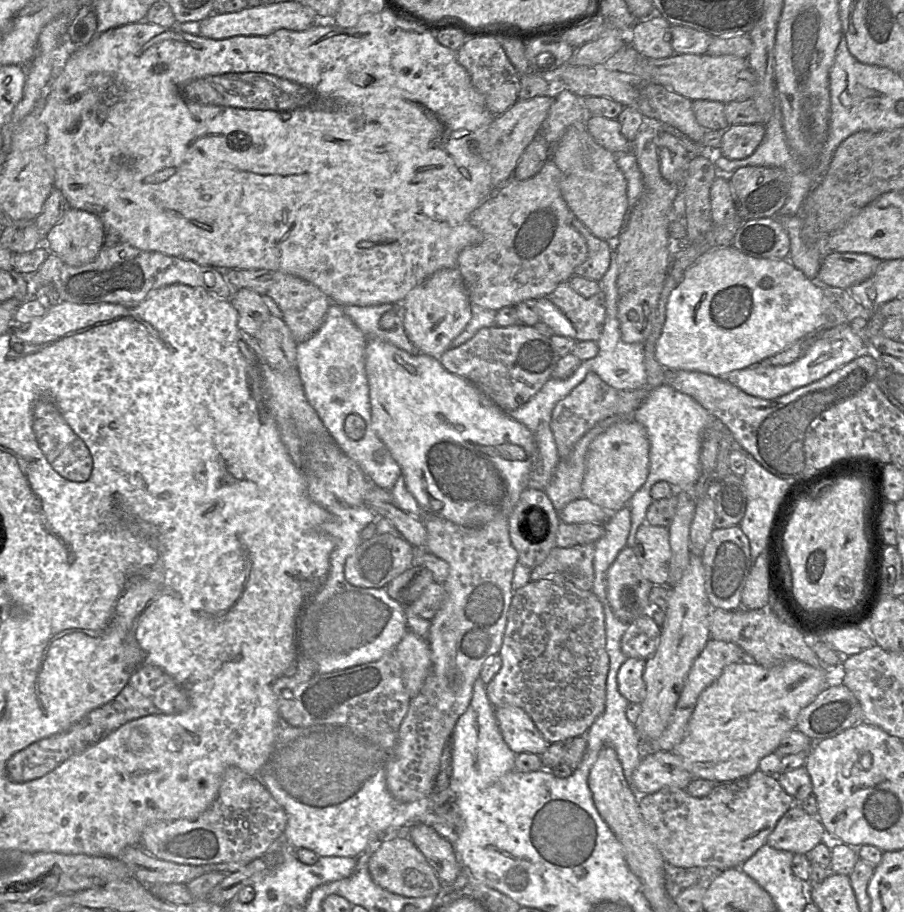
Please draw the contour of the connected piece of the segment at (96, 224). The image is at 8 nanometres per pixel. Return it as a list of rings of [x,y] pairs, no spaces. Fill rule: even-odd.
[[[68,207],[60,222],[45,237],[45,245],[50,253],[55,254],[65,264],[82,266],[98,255],[103,246],[105,234],[104,224],[95,214]]]

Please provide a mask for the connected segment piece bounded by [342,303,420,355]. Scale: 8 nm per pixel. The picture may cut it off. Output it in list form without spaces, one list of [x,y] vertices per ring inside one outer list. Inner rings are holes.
[[[400,303],[342,305],[342,307],[344,313],[367,338],[380,339],[410,354],[419,354],[419,349],[408,338],[402,326],[403,321],[395,313],[395,305],[398,304]],[[392,323],[395,323],[395,326],[392,326]]]

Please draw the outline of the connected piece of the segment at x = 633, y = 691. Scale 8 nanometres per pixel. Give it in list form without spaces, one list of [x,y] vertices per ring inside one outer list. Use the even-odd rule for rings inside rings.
[[[627,658],[620,666],[617,684],[620,694],[632,703],[641,703],[646,695],[643,672],[646,660]]]

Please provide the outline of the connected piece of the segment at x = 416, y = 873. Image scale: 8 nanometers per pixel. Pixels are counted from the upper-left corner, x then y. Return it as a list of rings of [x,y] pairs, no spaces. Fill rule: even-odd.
[[[409,837],[394,838],[381,843],[371,853],[368,867],[376,884],[401,896],[436,895],[442,889],[442,882],[435,870]]]

